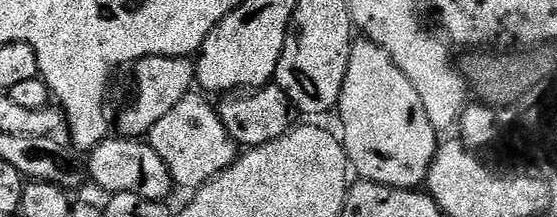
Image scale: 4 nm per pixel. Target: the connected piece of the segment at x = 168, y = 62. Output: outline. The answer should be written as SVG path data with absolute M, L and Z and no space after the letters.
M155 55L154 57L143 57L136 62L133 73L133 98L129 101L129 106L115 117L115 129L122 137L132 137L134 139L144 138L194 88L195 85L195 65L188 57L164 57Z

